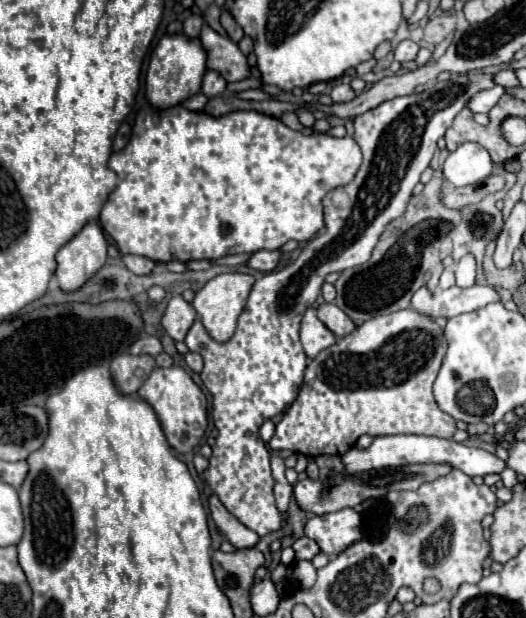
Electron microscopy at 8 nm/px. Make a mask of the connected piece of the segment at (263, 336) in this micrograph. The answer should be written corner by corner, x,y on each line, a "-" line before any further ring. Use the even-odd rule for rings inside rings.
452,74
450,80
434,82
422,94
396,96
356,116
354,140
362,150
364,162
350,184
334,188
324,196
326,232
314,236
292,264
256,280
240,314
236,334
228,342
218,344
208,340
200,320
188,330
184,342
190,352
198,352
204,358
200,378
212,394
212,420
218,428
204,480
218,494
226,510
258,536
282,530
288,520
288,514
278,510
272,494
270,452
258,436
258,428
282,414
298,396
308,360
298,340
306,308
316,302
324,278
330,272
342,272
370,260
384,228
406,210
412,190
420,182
420,174
430,166
438,150
436,142
474,94
494,86
494,74

